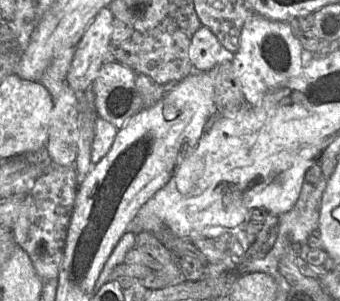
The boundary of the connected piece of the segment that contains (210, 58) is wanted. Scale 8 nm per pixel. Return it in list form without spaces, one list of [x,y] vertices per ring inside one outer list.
[[[201,25],[190,38],[189,58],[196,71],[209,71],[221,63],[222,45],[209,28]]]

